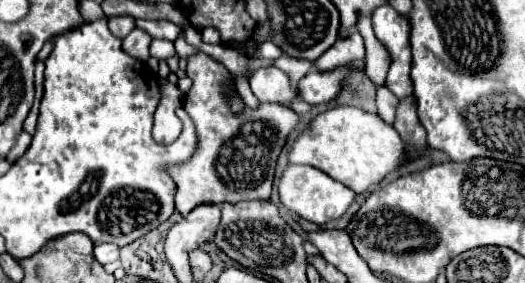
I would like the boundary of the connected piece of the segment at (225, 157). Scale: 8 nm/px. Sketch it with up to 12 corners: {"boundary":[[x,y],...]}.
{"boundary":[[191,56],[183,108],[197,152],[167,168],[185,216],[205,202],[269,200],[299,114],[233,114],[229,70]]}

